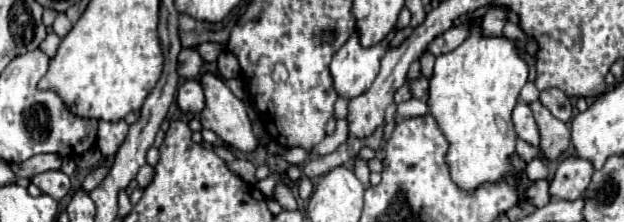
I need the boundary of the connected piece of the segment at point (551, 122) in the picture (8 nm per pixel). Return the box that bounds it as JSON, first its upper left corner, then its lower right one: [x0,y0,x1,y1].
[529,101,569,159]

